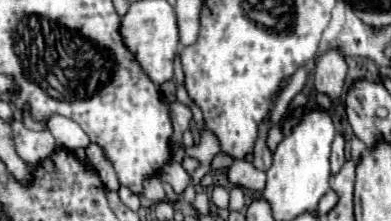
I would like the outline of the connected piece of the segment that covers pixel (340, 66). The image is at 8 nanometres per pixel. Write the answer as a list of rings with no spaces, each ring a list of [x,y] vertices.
[[[330,49],[324,55],[320,55],[314,69],[316,91],[328,95],[332,101],[338,99],[344,87],[346,71],[348,71],[348,65],[344,61],[344,55],[338,49]]]

